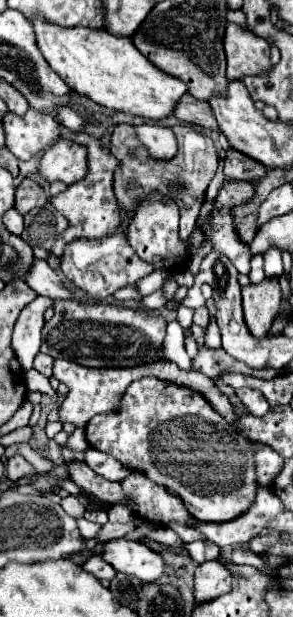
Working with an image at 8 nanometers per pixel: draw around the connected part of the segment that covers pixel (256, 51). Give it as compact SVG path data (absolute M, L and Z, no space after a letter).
M228 23L226 27L224 51L228 59L228 81L238 81L246 75L264 75L272 69L270 43L236 23Z

